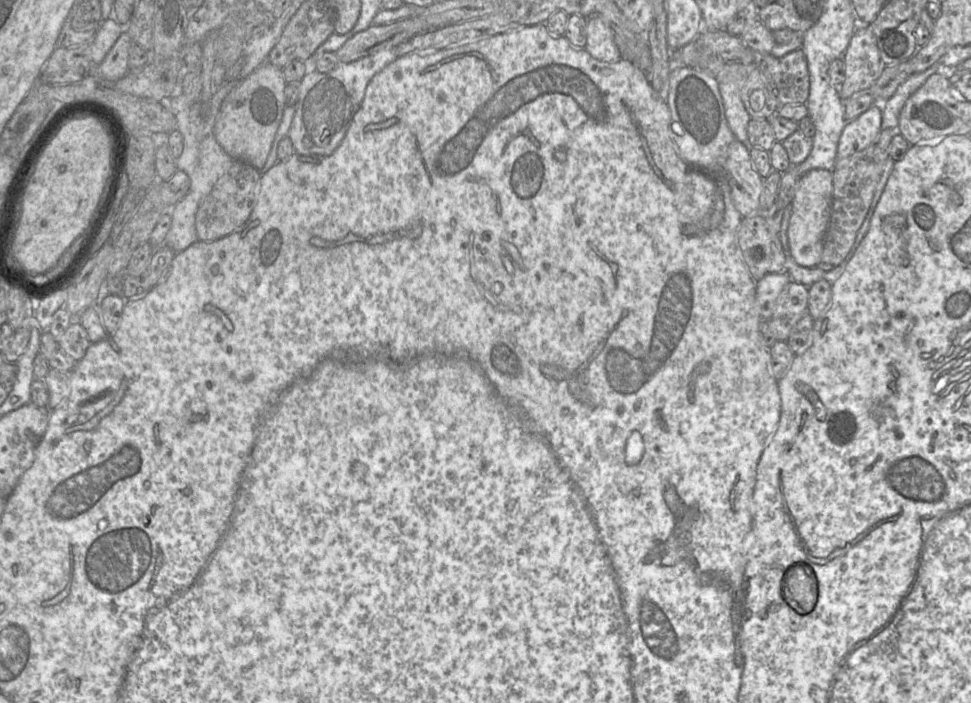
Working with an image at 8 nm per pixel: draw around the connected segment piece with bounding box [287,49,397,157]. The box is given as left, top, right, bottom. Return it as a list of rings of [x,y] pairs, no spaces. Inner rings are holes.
[[[383,49],[350,63],[339,63],[328,73],[308,70],[299,85],[295,114],[287,134],[296,154],[327,157],[338,149],[363,101],[372,77],[397,58],[394,49]]]

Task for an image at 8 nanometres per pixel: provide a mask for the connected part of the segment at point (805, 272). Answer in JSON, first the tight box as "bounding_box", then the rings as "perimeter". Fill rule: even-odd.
{"bounding_box":[785,249,857,287],"perimeter":[[[851,249],[843,261],[830,271],[824,271],[818,267],[803,267],[798,265],[792,256],[785,256],[785,271],[790,275],[791,281],[810,287],[813,283],[826,280],[834,284],[844,273],[848,263],[853,258],[857,249]]]}

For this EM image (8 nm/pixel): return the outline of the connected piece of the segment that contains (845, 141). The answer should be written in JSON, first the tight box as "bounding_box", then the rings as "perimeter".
{"bounding_box":[837,104,881,160],"perimeter":[[[875,104],[860,116],[846,122],[838,144],[837,160],[848,158],[869,147],[881,130],[881,105]]]}

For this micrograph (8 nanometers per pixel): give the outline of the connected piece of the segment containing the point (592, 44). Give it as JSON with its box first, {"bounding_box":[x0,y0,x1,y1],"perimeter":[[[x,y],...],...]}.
{"bounding_box":[584,15,621,63],"perimeter":[[[599,15],[587,19],[587,41],[584,49],[596,60],[614,63],[621,59],[614,42],[614,32]]]}

